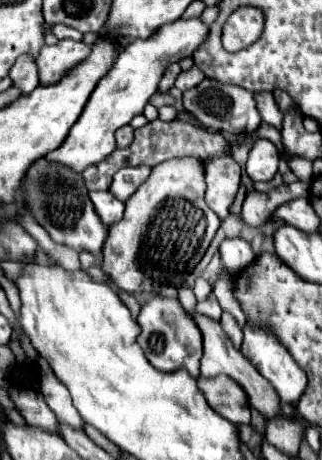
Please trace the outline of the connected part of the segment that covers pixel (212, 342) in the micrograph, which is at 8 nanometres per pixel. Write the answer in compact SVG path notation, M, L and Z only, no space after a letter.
M197 311L189 313L195 321L195 325L199 327L203 337L203 356L201 357L201 377L215 377L215 375L227 375L231 379L235 379L249 395L249 403L259 409L263 413L265 419L273 419L279 411L279 397L275 393L275 389L271 387L271 383L259 375L259 371L251 365L251 361L247 357L243 357L243 353L239 349L233 347L231 339L227 337L227 333L223 331L221 323L215 319L207 319L207 315L199 315Z

